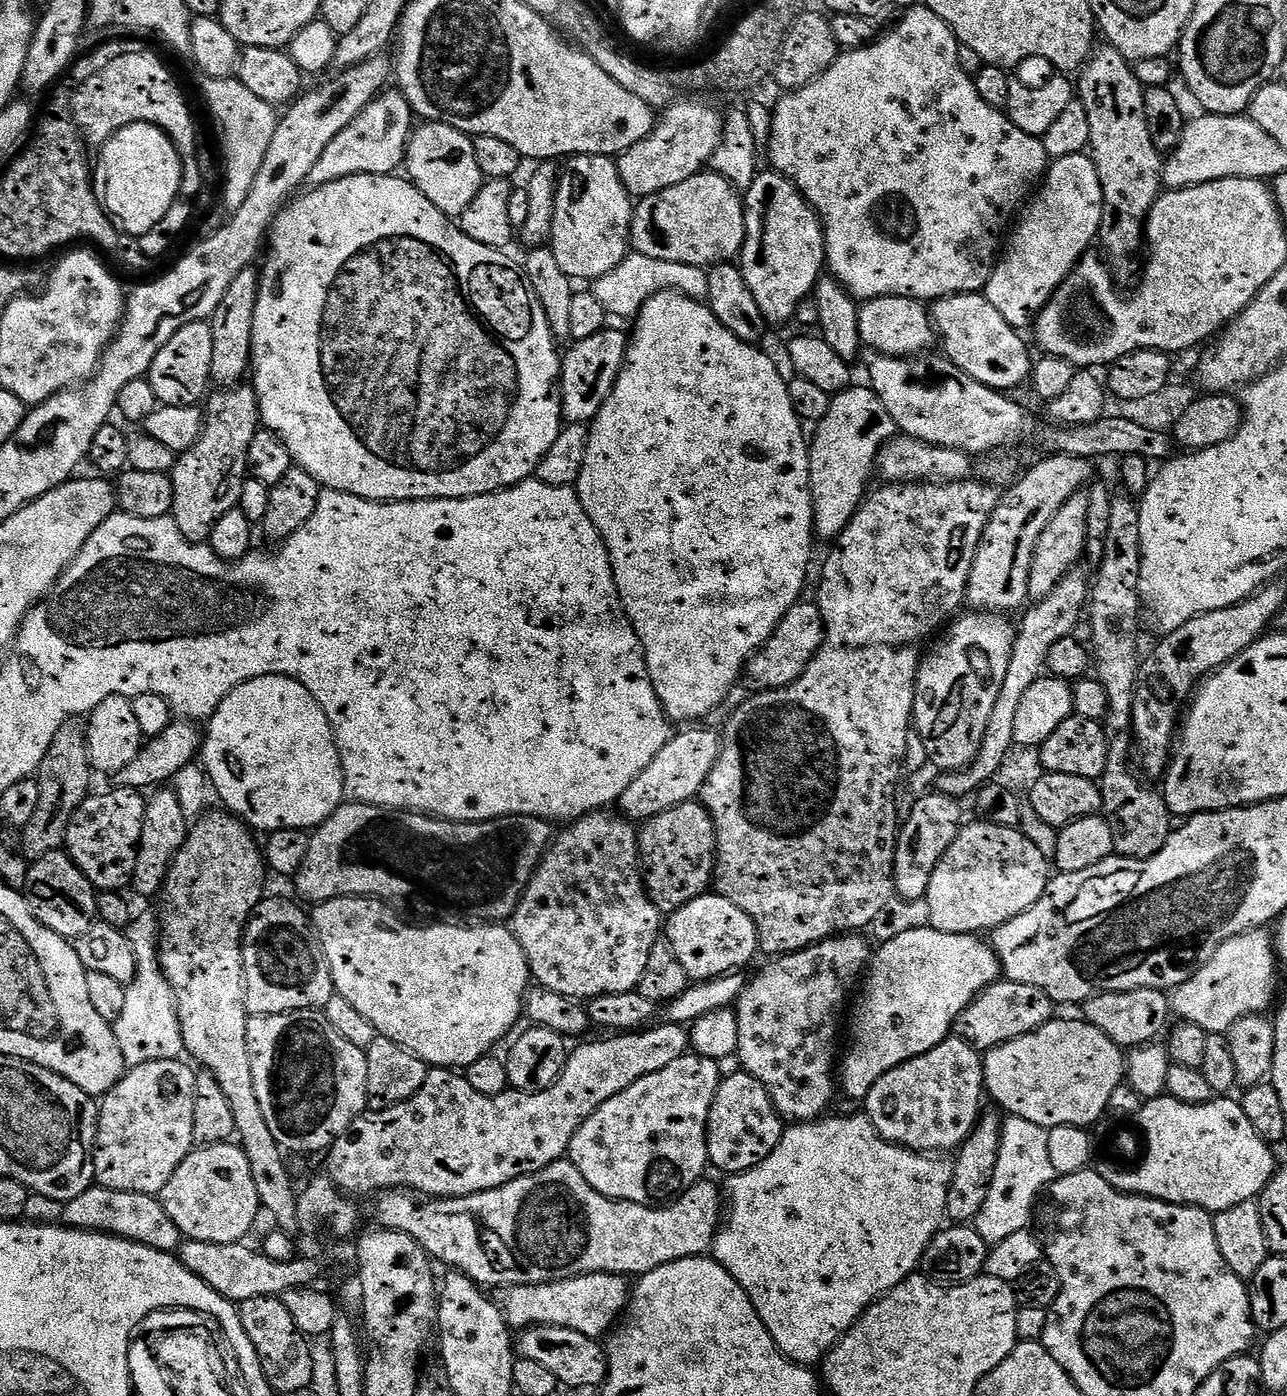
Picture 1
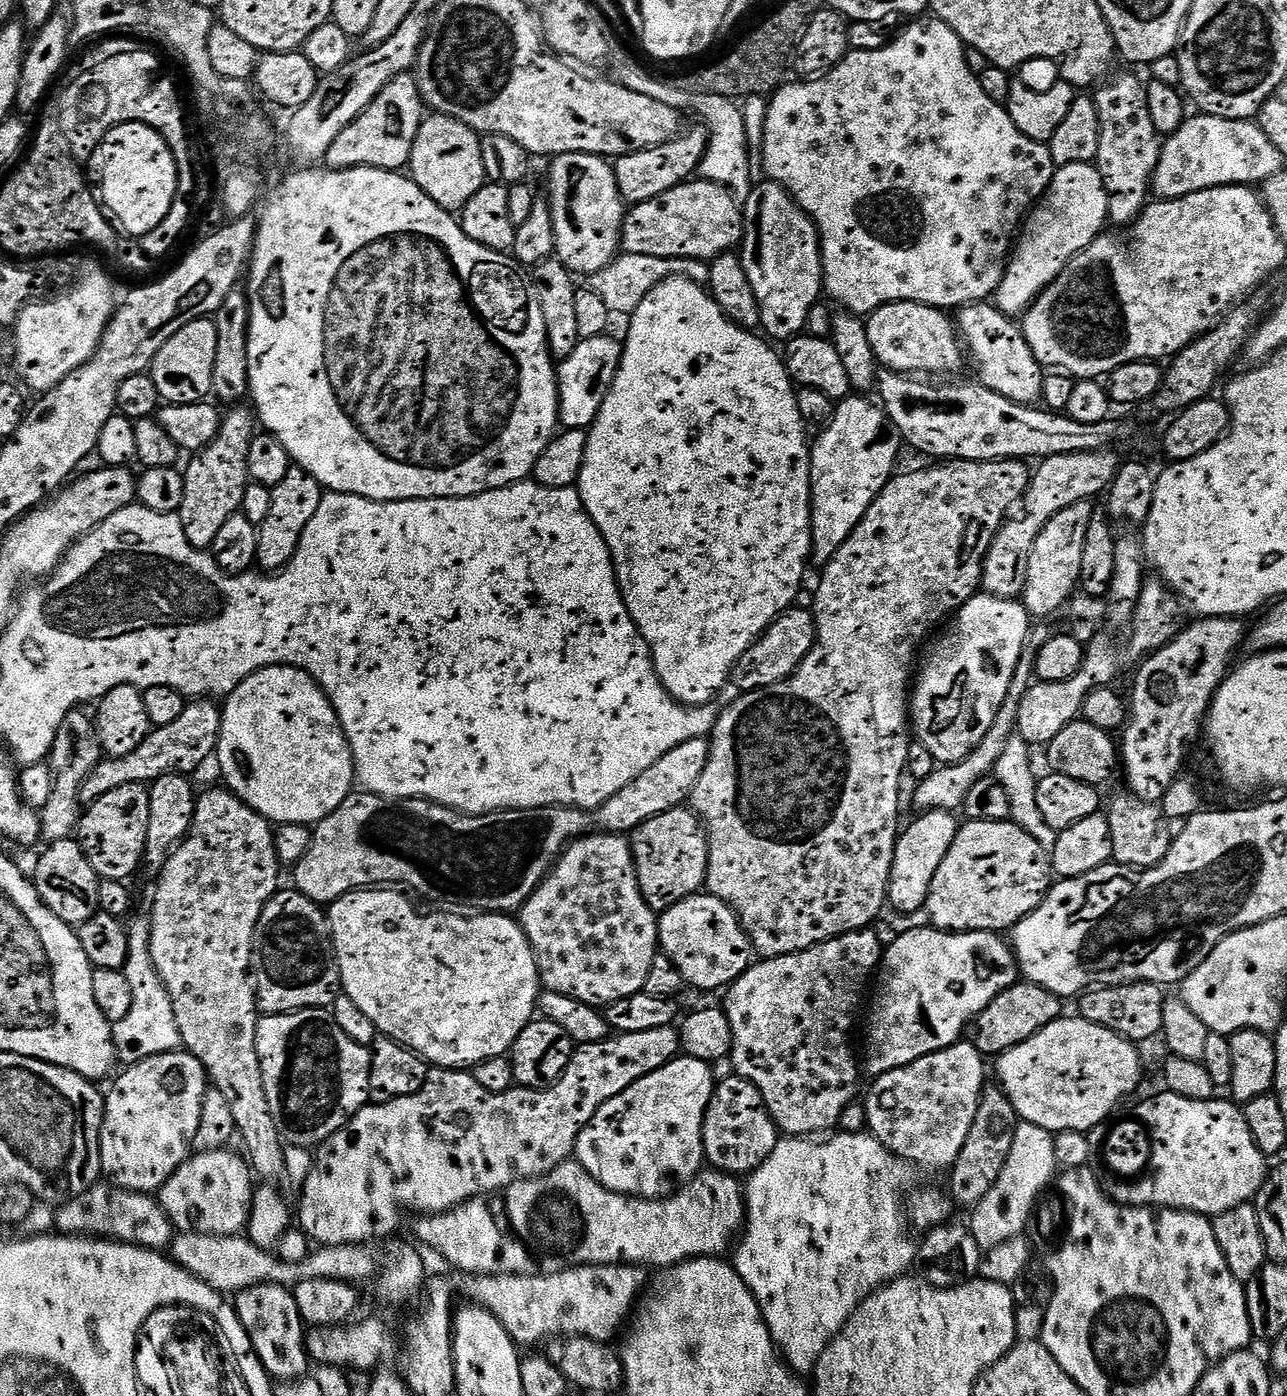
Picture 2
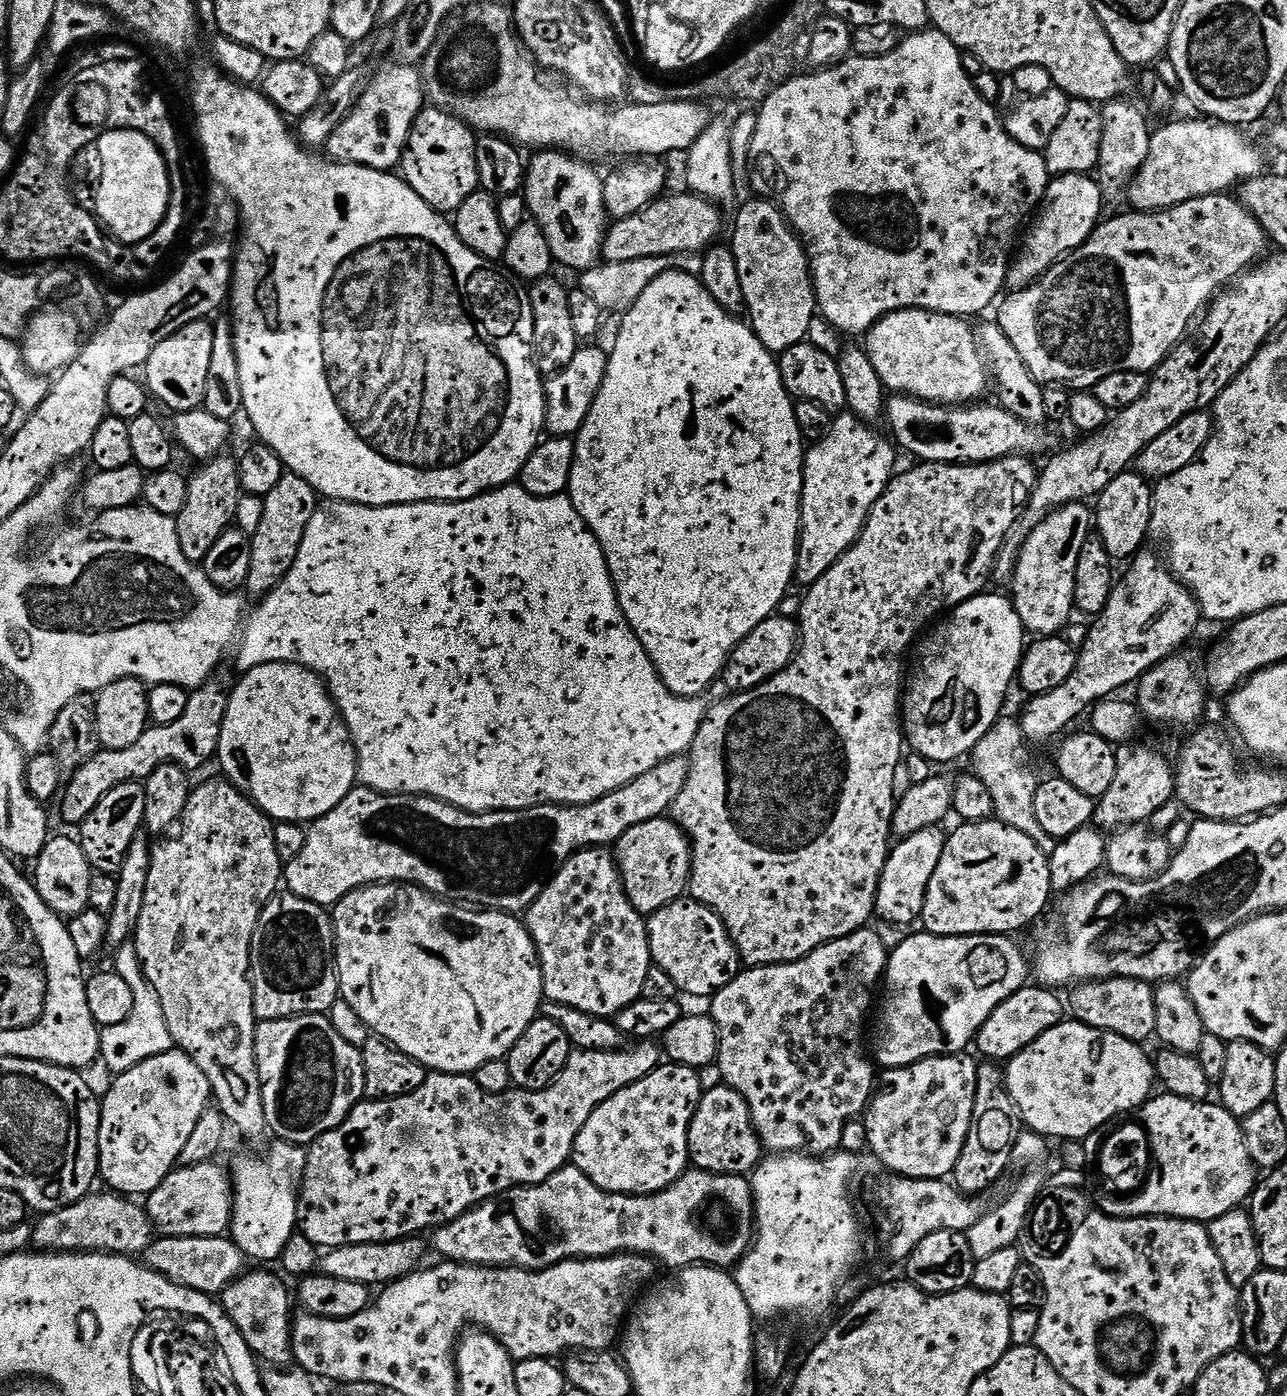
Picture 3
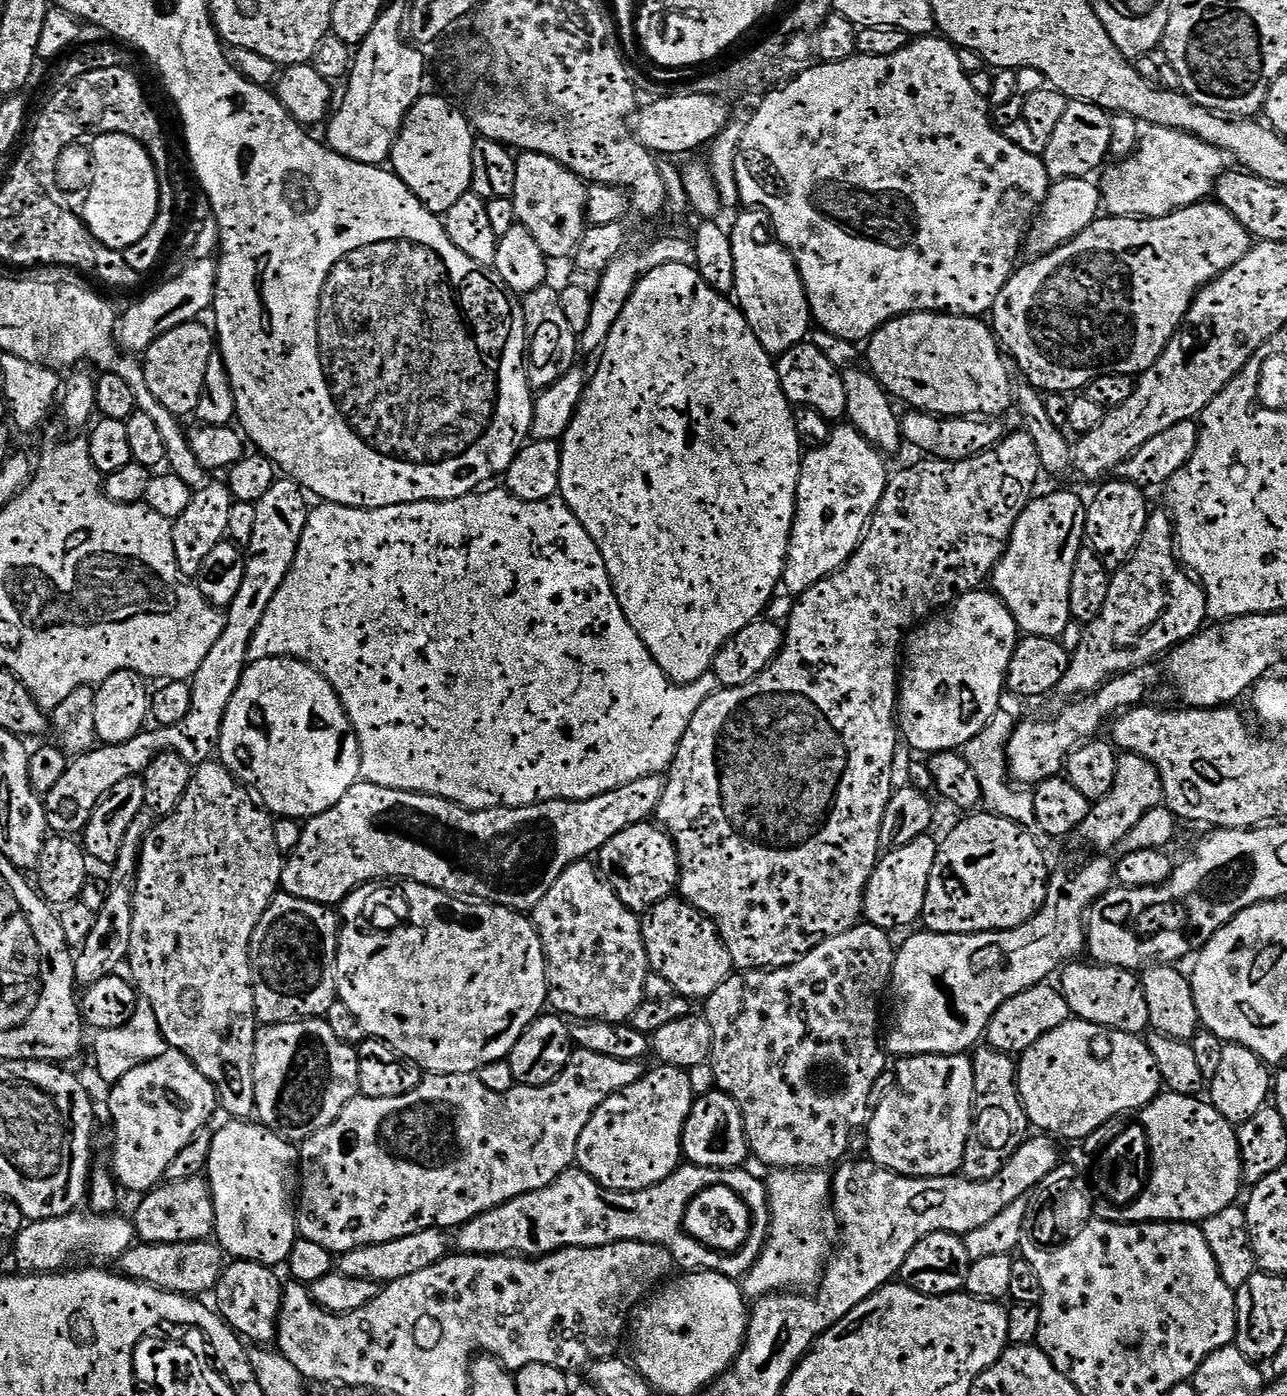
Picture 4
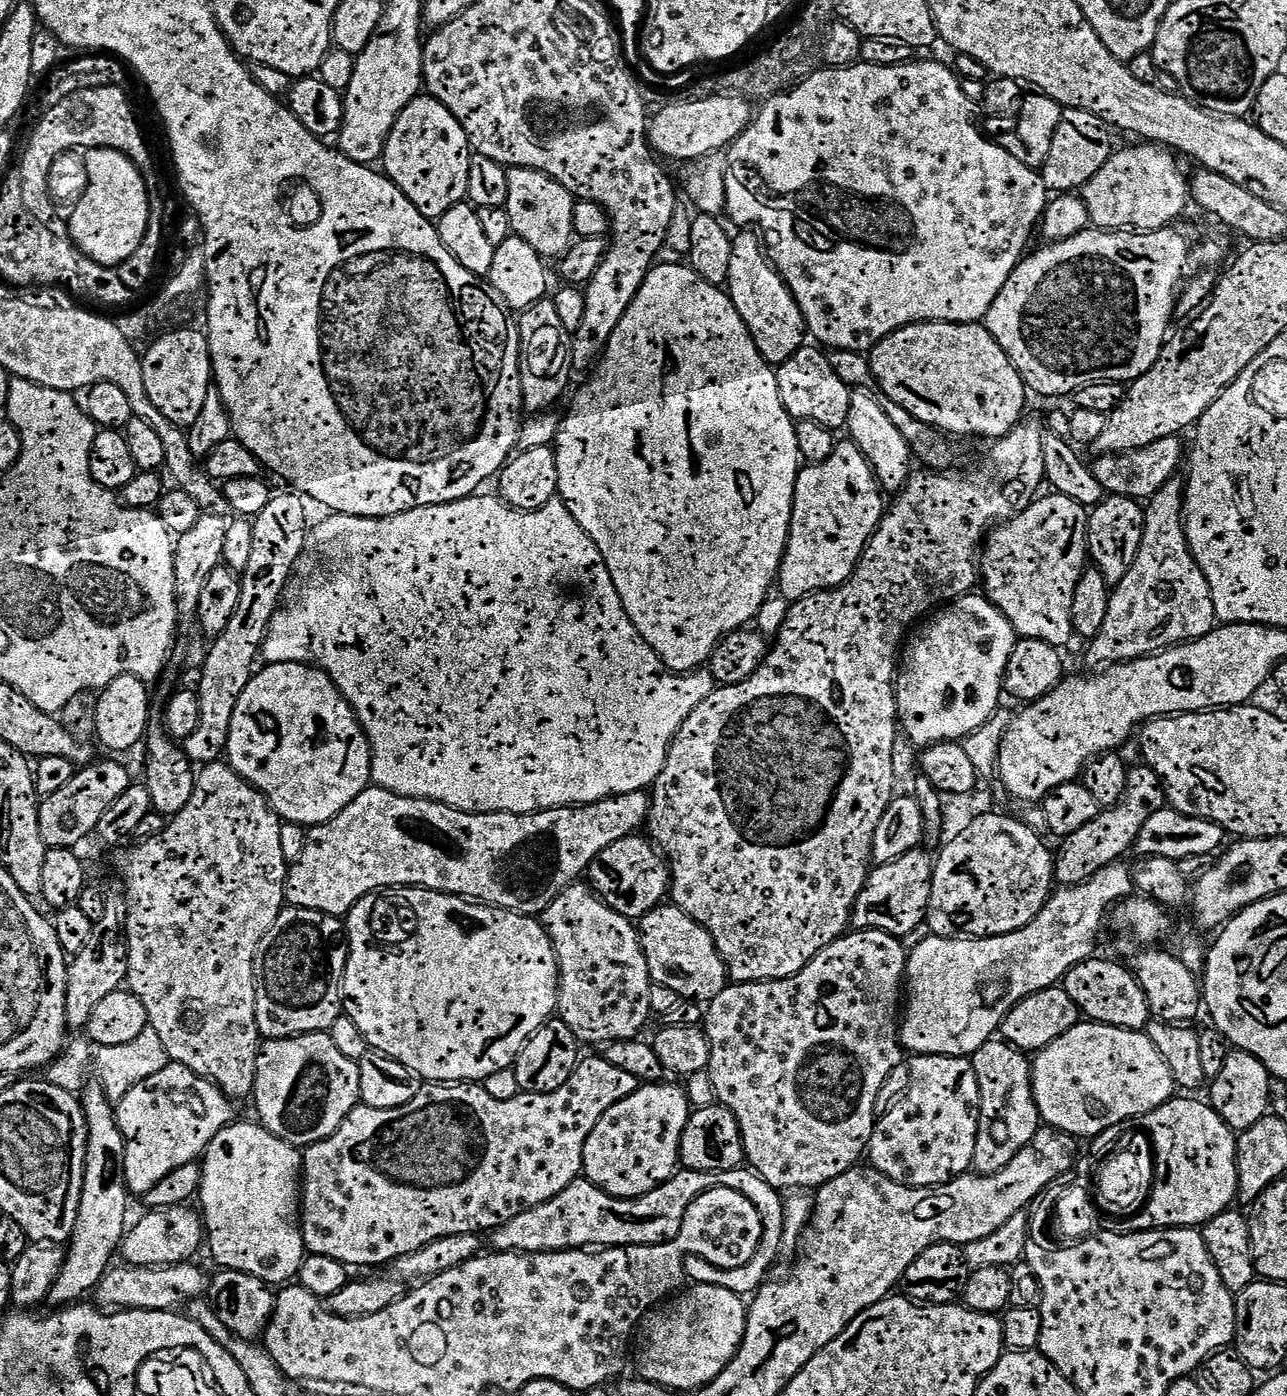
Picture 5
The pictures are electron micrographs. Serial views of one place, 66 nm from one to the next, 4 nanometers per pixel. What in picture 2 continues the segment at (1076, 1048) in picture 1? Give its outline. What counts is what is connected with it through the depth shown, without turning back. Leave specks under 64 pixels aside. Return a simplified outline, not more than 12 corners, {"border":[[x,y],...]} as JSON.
{"border":[[1061,1018],[995,1057],[1025,1124],[1092,1131],[1140,1084],[1133,1041]]}

